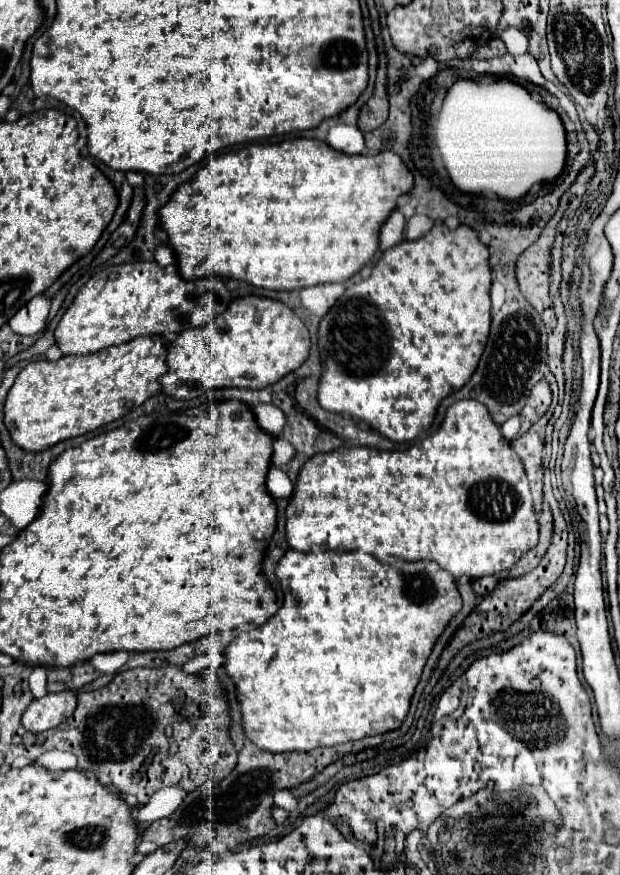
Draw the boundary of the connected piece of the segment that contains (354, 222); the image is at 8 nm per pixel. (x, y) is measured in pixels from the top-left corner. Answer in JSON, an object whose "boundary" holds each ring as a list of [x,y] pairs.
{"boundary":[[[295,138],[295,140],[285,140],[279,144],[247,144],[243,148],[213,157],[197,172],[195,178],[181,184],[171,194],[169,202],[159,208],[157,216],[159,216],[161,230],[167,232],[169,248],[175,252],[177,268],[183,280],[219,276],[219,278],[235,278],[235,280],[247,282],[257,288],[267,288],[267,290],[301,290],[301,288],[317,286],[325,282],[345,282],[355,272],[359,272],[359,268],[365,262],[369,262],[377,250],[381,222],[385,222],[389,212],[395,208],[397,198],[409,192],[411,186],[413,186],[411,172],[401,162],[401,158],[393,152],[381,152],[377,156],[345,156],[341,152],[335,152],[331,146],[327,146],[321,140]]]}

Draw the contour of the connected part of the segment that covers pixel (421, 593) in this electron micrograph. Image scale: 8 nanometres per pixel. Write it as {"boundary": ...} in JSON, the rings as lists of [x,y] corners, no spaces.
{"boundary":[[[289,550],[279,564],[275,566],[275,576],[285,592],[283,606],[271,616],[265,624],[239,634],[227,648],[225,648],[225,664],[223,668],[231,676],[237,692],[237,702],[241,706],[241,724],[243,734],[261,750],[267,752],[291,752],[291,750],[313,750],[319,746],[335,746],[345,744],[349,740],[359,740],[363,736],[381,734],[393,728],[399,728],[407,710],[415,686],[419,682],[426,661],[436,640],[443,632],[445,624],[461,610],[461,596],[457,592],[455,580],[451,574],[441,570],[433,560],[419,560],[419,562],[397,562],[395,566],[383,564],[371,554],[365,552],[295,552]]]}

